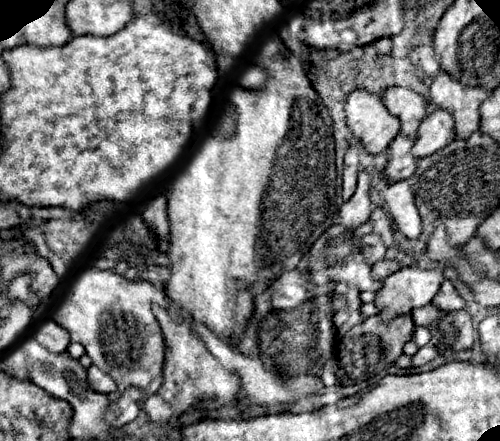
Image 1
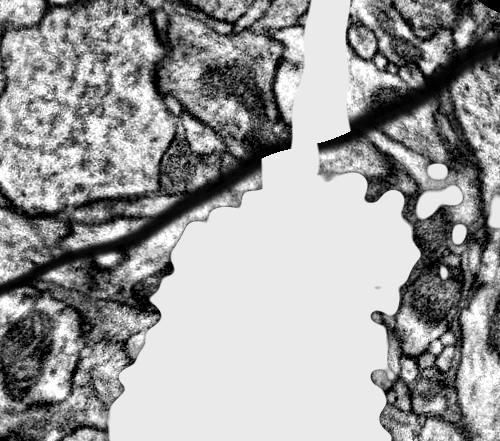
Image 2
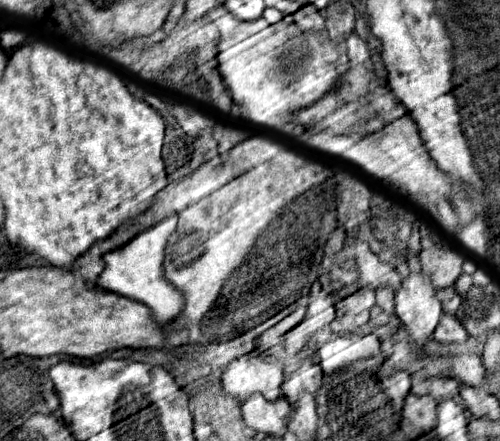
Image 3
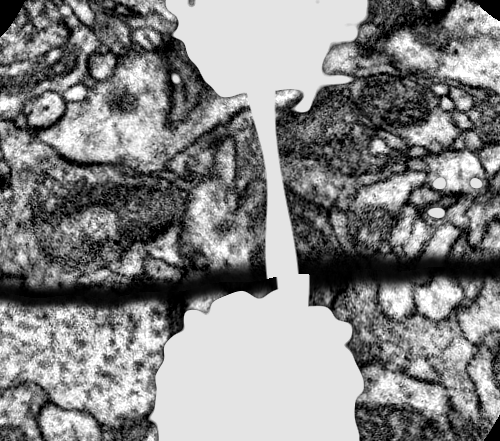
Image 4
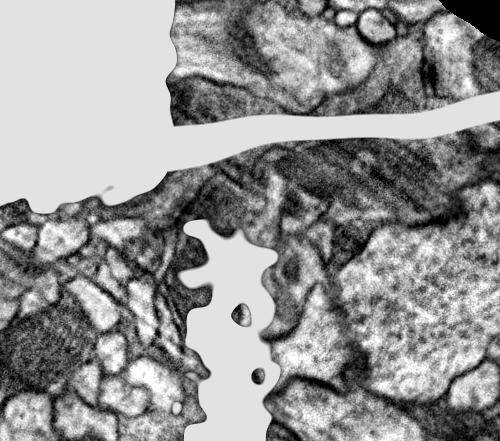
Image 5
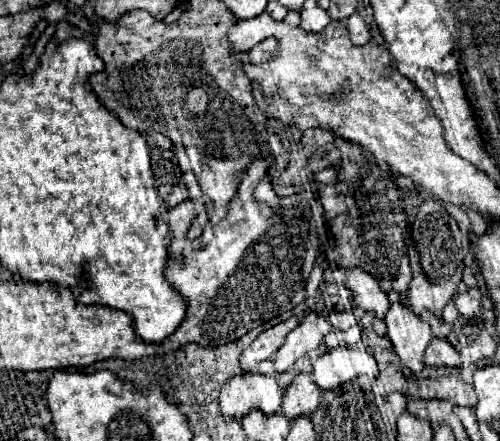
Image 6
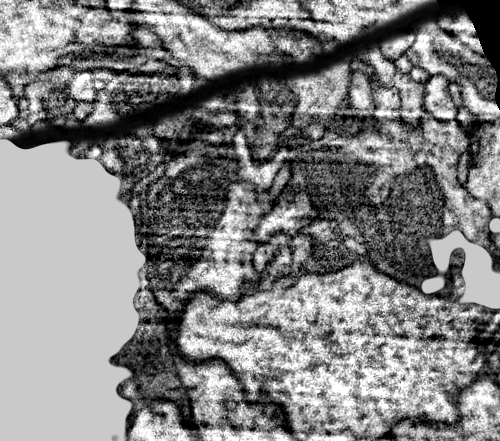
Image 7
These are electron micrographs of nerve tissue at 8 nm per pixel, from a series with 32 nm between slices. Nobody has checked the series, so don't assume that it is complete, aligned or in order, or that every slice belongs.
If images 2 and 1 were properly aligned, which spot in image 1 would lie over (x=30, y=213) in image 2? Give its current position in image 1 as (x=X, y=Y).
(x=211, y=55)

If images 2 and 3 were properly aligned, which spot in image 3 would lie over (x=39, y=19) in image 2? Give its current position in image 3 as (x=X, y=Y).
(x=1, y=70)

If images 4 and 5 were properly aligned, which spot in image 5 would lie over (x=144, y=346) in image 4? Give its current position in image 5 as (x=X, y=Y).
(x=384, y=341)

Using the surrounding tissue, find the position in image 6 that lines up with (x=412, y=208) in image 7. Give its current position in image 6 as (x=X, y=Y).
(x=169, y=74)

